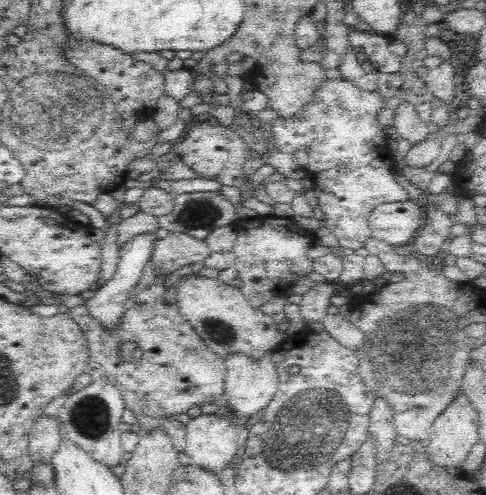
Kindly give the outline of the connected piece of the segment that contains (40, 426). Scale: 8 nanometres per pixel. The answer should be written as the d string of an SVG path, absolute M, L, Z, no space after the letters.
M40 416L36 420L27 440L27 453L33 464L51 464L61 439L58 425L60 425L58 418L44 419Z

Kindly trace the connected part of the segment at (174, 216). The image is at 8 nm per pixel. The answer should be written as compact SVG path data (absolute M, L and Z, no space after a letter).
M216 191L178 193L174 195L173 209L160 216L159 228L163 228L170 233L186 234L194 239L206 241L214 229L231 226L238 219L236 207L226 198Z

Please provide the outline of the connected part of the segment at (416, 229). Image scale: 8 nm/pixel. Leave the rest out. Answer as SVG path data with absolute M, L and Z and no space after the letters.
M412 200L382 204L370 215L371 237L390 246L408 248L423 228L425 219L424 209Z

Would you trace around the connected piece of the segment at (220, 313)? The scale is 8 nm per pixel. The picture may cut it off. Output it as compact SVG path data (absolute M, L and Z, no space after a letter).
M188 273L180 275L174 286L175 304L180 316L190 323L206 346L223 359L238 351L257 359L270 349L276 349L289 335L280 333L273 317L265 315L258 308L252 308L239 288L230 286L220 279Z

